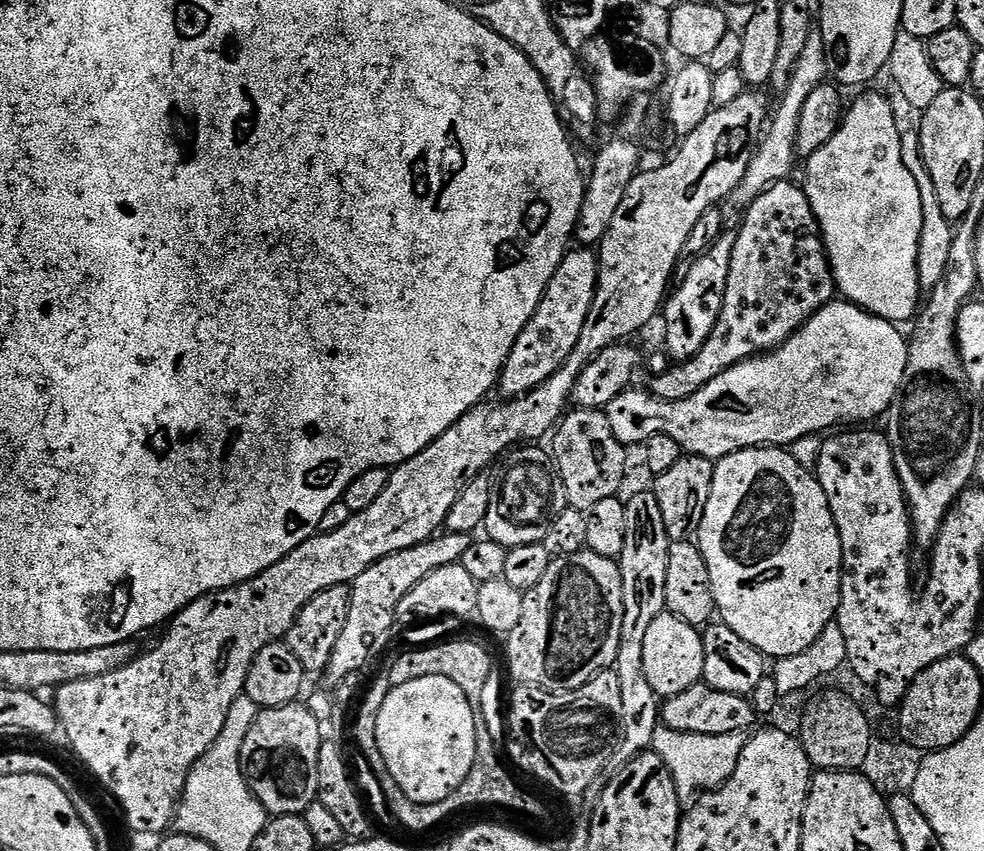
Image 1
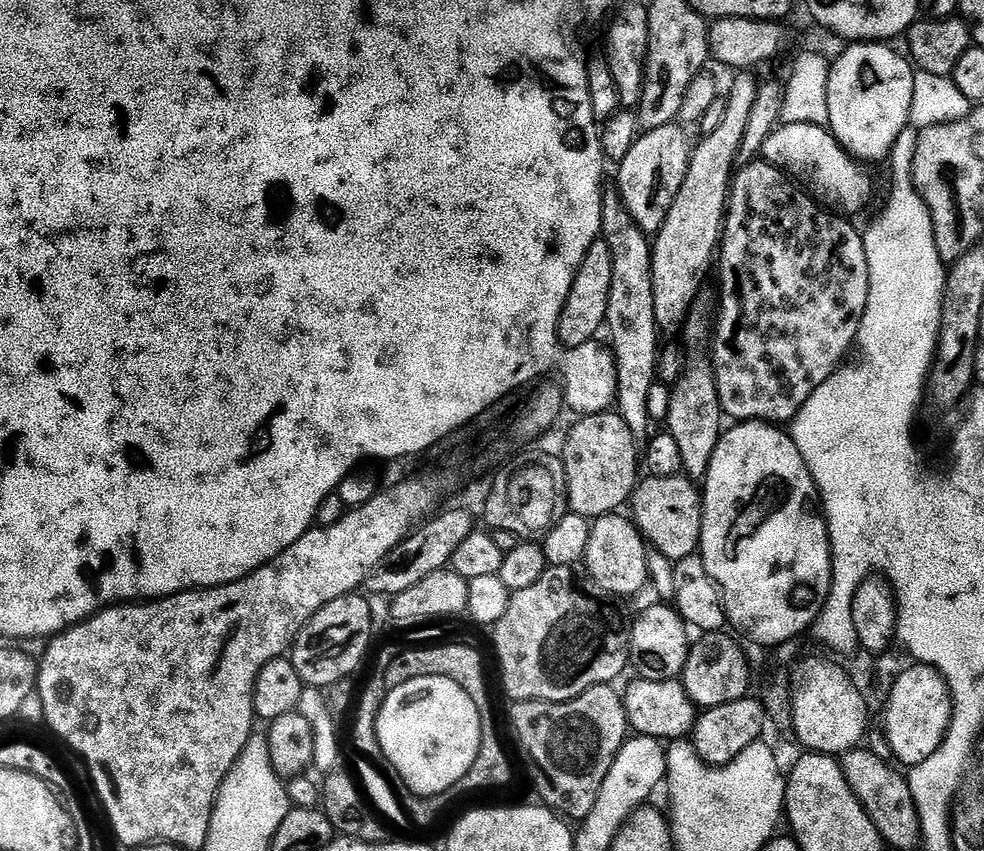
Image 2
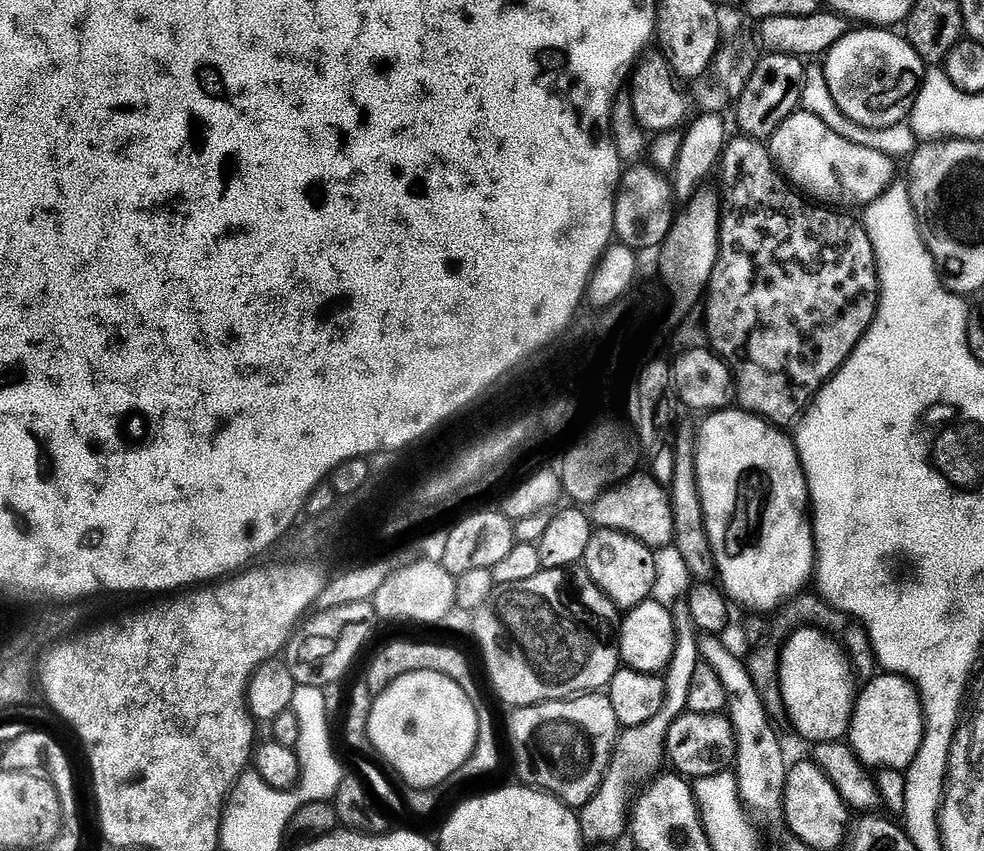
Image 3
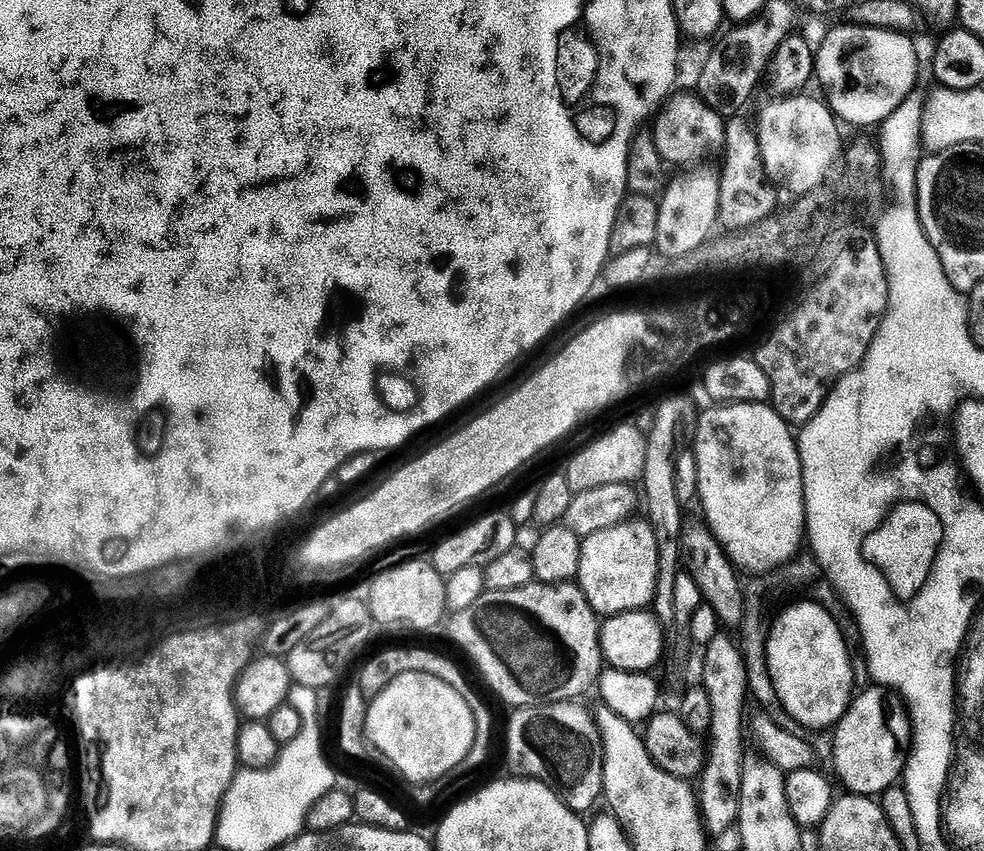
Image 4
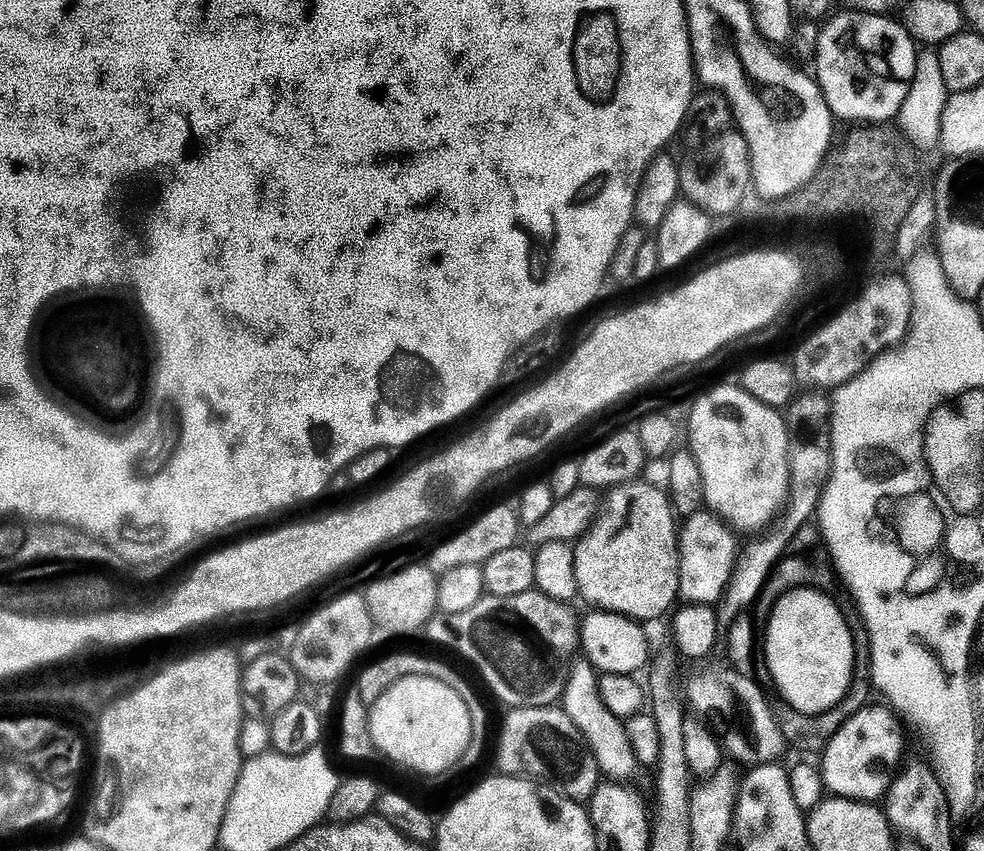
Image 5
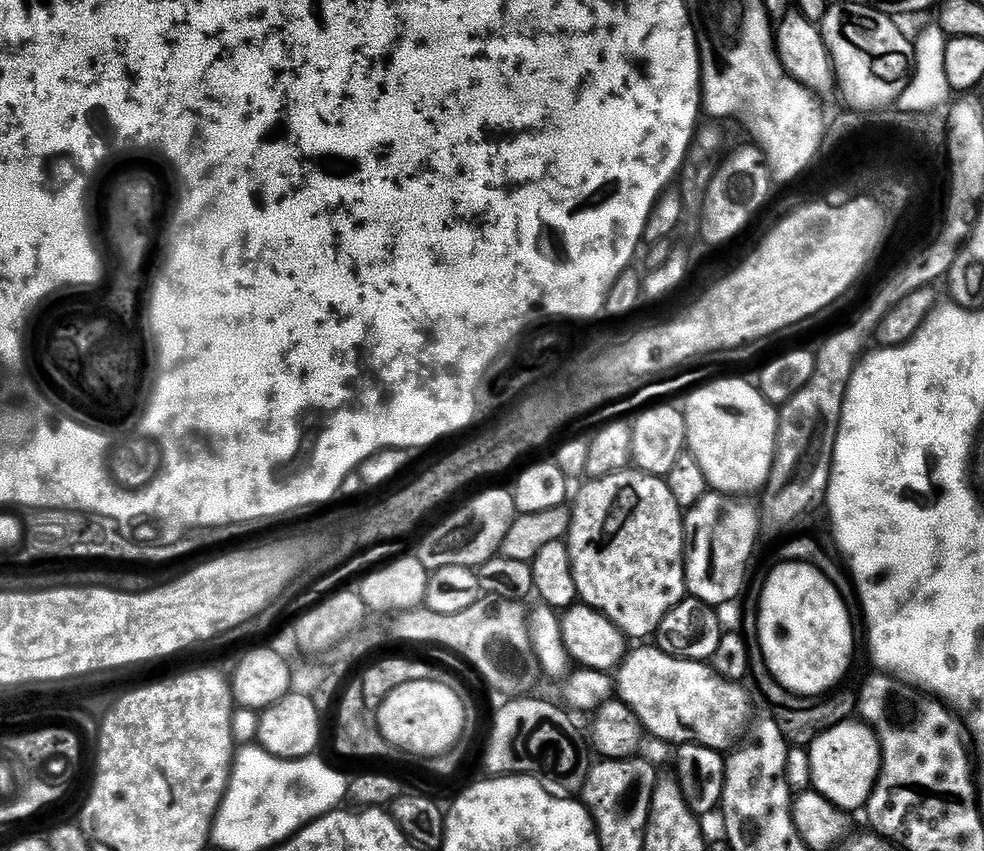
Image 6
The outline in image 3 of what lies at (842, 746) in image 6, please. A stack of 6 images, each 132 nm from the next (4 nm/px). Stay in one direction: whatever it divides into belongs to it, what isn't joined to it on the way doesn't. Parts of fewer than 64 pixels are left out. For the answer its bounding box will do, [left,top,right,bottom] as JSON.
[850,674,924,770]

